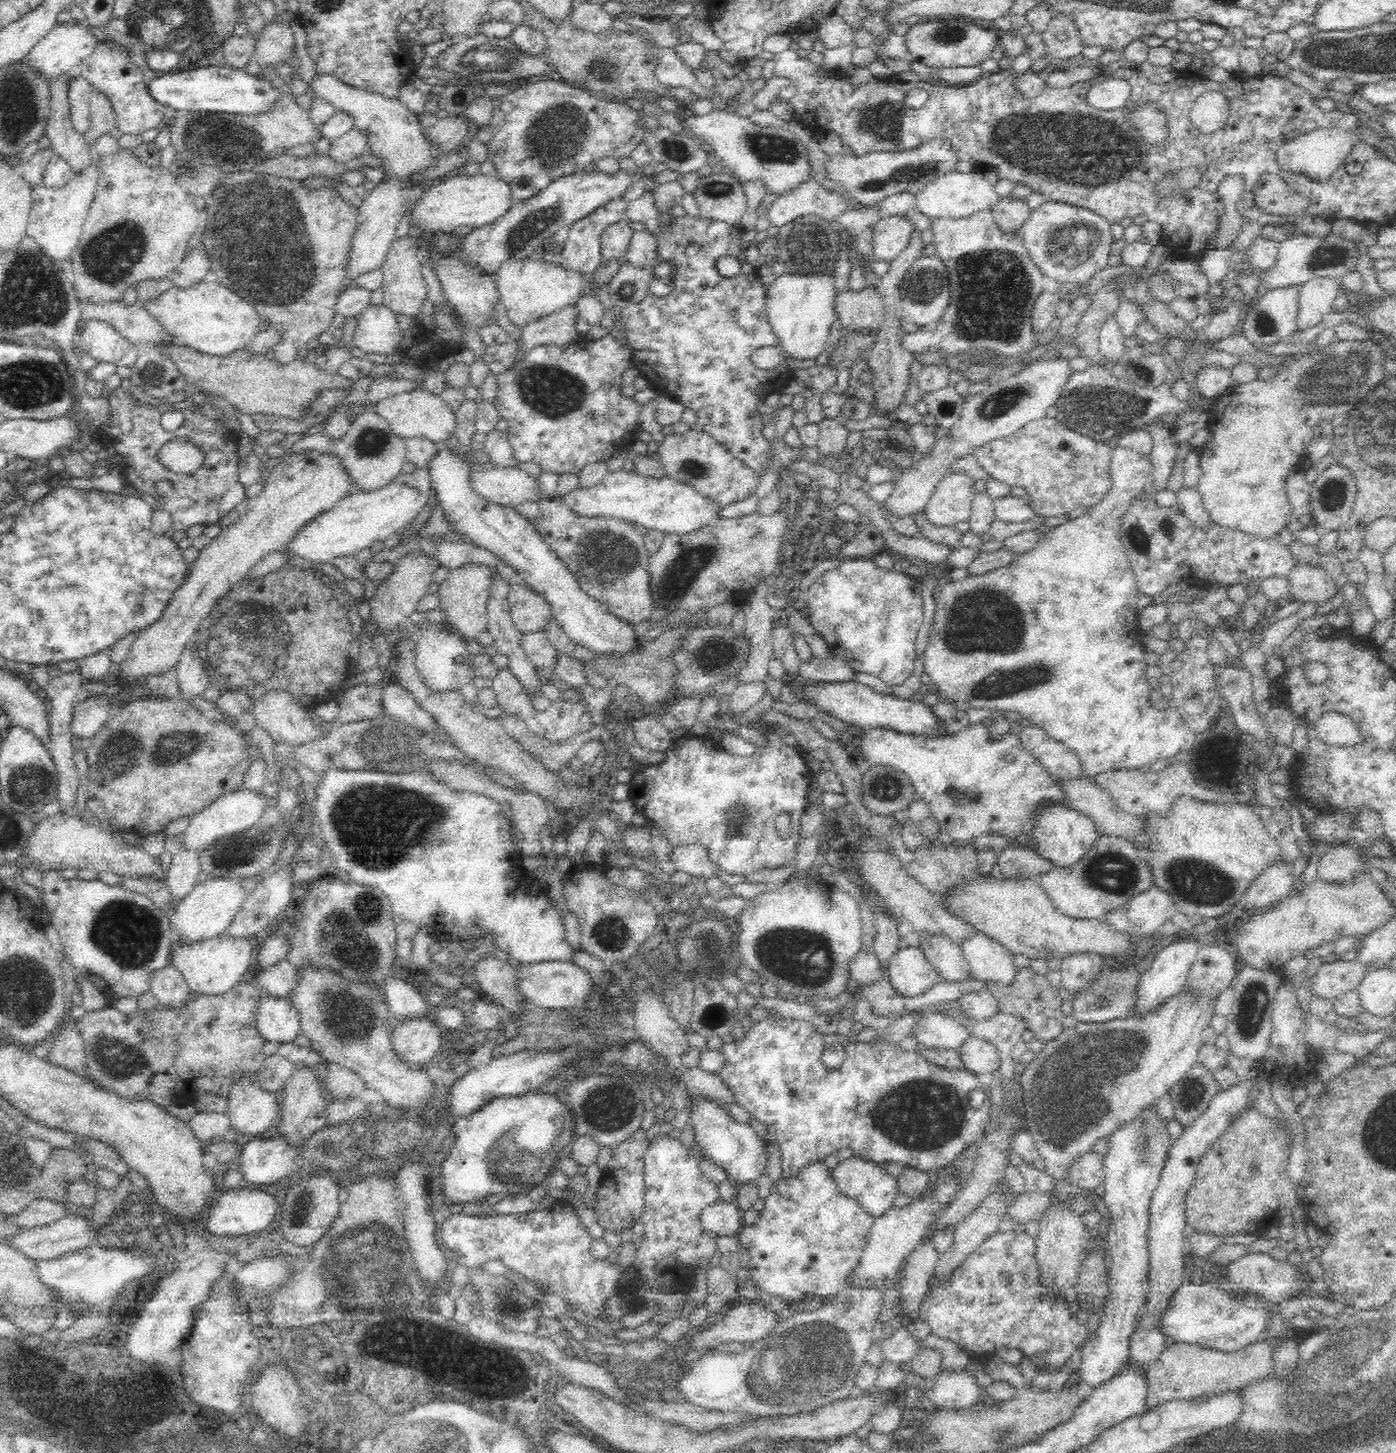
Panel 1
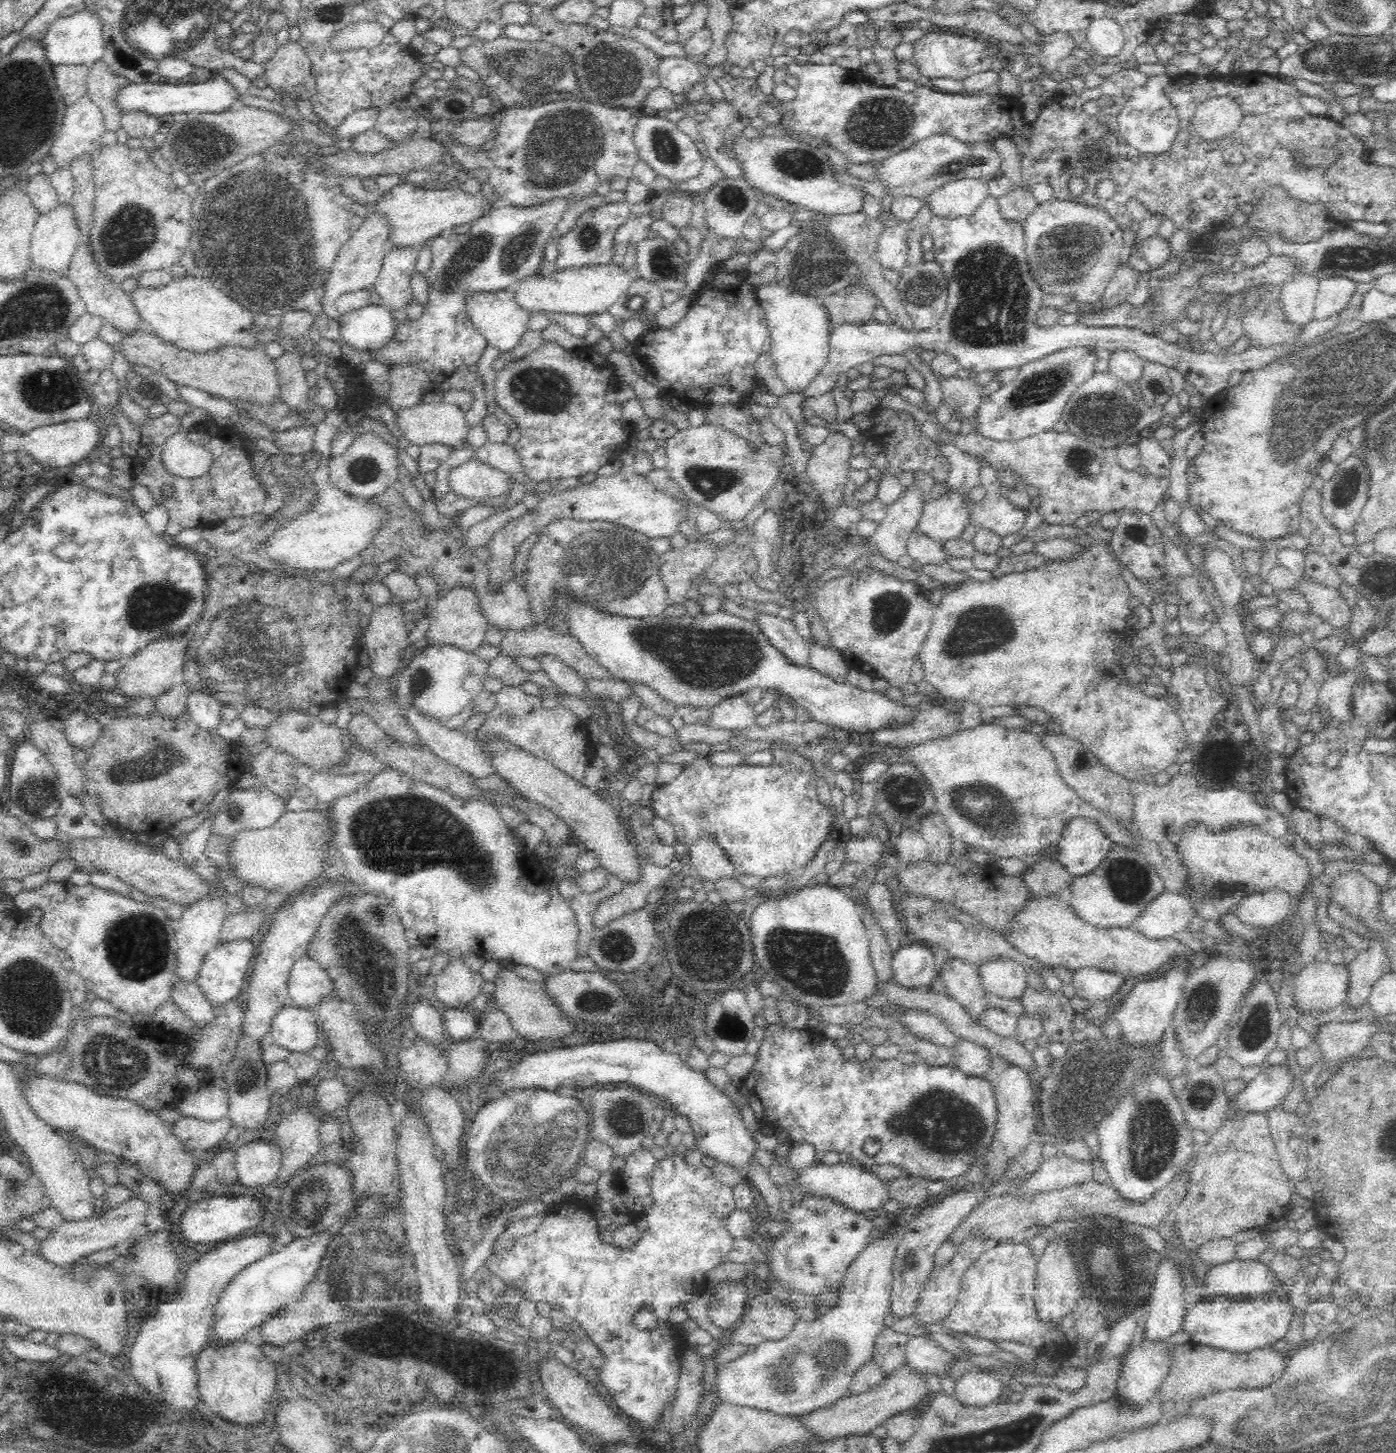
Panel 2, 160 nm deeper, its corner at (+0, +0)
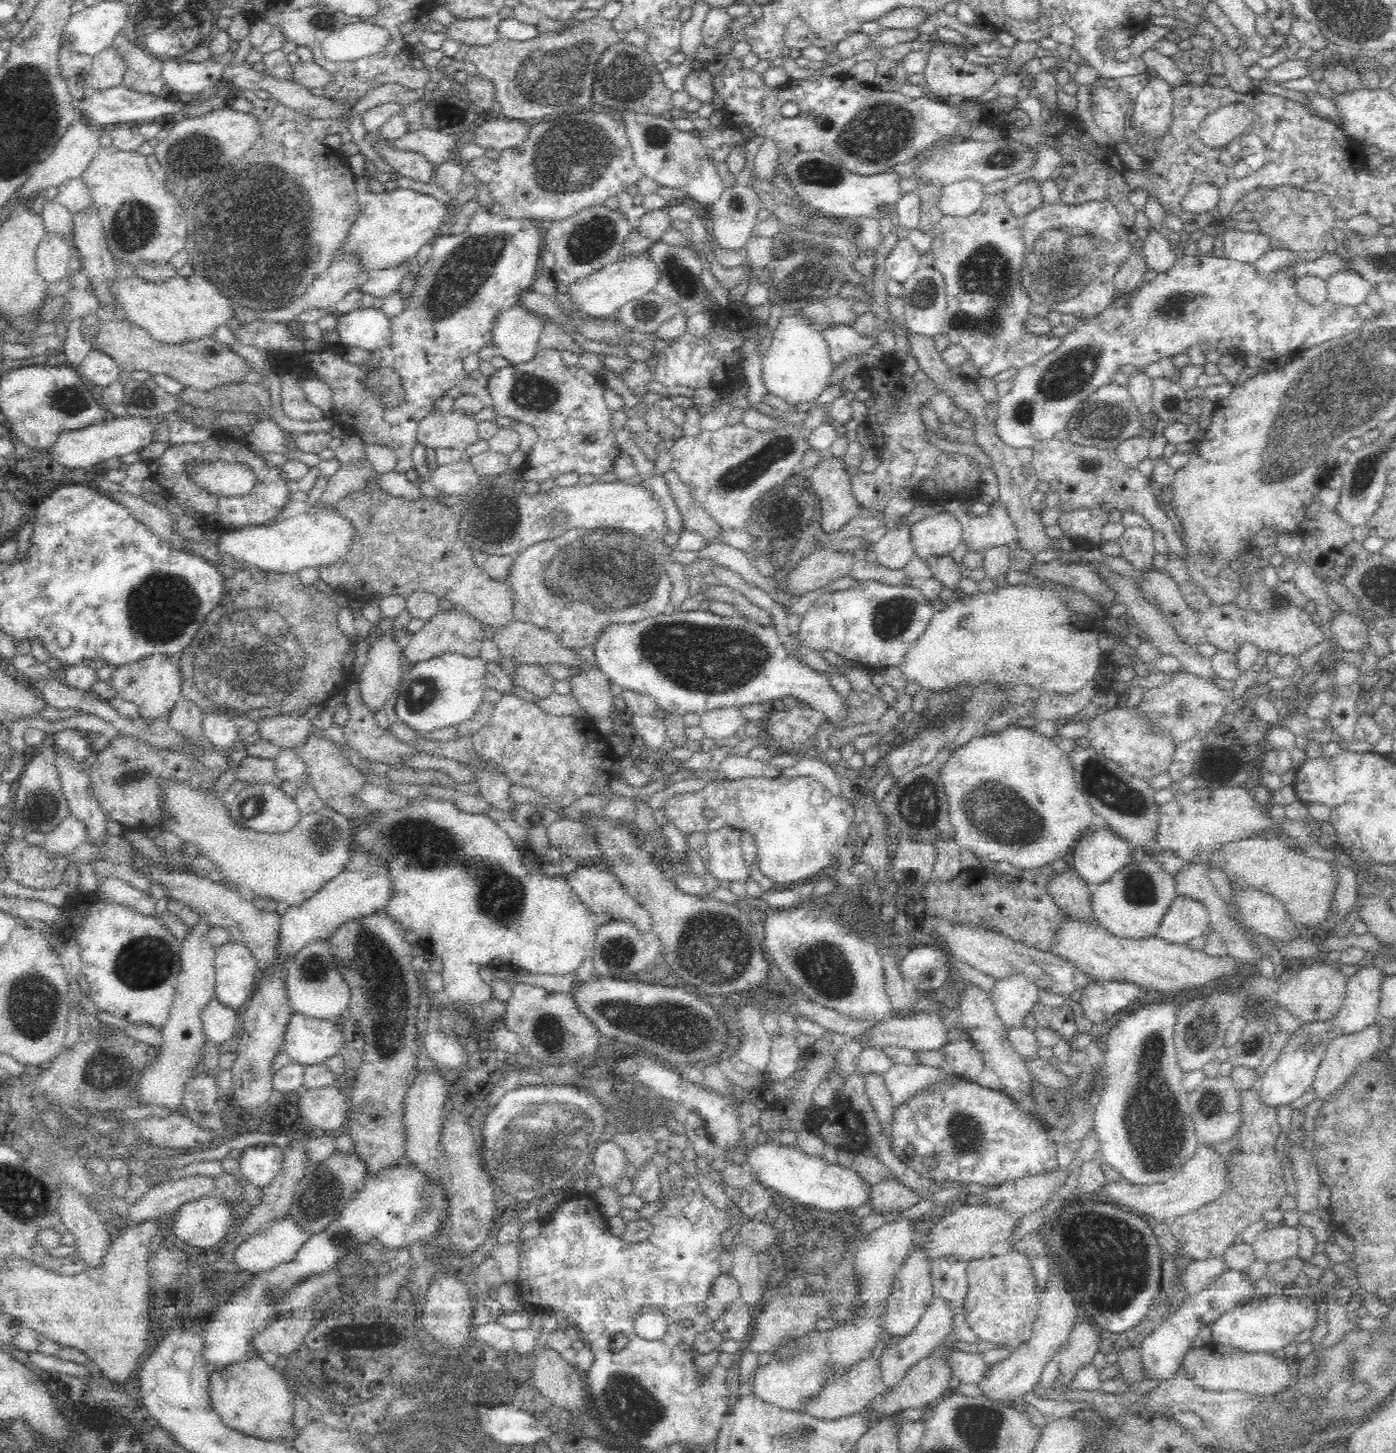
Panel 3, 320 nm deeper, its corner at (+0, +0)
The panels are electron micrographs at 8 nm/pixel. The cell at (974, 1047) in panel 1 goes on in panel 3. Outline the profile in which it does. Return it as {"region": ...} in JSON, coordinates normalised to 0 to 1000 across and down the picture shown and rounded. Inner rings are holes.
{"region":[[[694,714],[678,717],[675,722],[676,722],[676,729],[682,734],[683,739],[699,744],[704,736],[704,728]]]}

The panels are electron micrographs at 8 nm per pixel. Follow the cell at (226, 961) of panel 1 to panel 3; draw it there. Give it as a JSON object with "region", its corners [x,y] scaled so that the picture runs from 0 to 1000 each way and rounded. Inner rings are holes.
{"region":[[[165,647],[156,652],[153,663],[153,688],[172,696],[174,691],[181,687],[183,666],[183,660],[176,650]]]}

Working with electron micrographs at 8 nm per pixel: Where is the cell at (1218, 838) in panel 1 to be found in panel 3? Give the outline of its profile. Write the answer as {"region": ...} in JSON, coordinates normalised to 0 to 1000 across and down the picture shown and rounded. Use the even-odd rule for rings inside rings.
{"region":[[[903,574],[880,579],[870,584],[862,594],[866,597],[877,600],[884,614],[890,611],[899,611],[917,619],[931,641],[940,638],[947,640],[951,629],[956,626],[958,602],[955,602],[951,595],[936,588],[932,583],[925,583],[923,578],[915,578],[912,575]]]}

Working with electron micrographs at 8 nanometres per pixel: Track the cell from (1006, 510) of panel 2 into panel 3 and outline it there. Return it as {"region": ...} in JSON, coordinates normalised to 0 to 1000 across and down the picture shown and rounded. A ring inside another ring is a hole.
{"region":[[[682,341],[675,343],[676,351],[684,354],[689,361],[689,374],[693,378],[703,380],[706,376],[723,375],[729,372],[728,361],[722,351],[715,345],[707,343],[706,354],[700,355],[693,353]]]}

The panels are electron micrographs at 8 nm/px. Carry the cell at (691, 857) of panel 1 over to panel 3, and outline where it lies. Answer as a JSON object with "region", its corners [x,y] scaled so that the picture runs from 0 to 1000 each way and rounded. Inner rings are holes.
{"region":[[[517,569],[506,574],[504,590],[507,602],[519,607],[535,607],[537,597],[534,596],[531,585],[531,573]]]}

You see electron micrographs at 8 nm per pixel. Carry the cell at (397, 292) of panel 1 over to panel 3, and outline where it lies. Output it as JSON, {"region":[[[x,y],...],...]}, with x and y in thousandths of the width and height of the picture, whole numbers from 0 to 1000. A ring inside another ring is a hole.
{"region":[[[294,180],[288,180],[277,186],[266,186],[264,193],[258,198],[258,200],[274,206],[285,202],[287,200],[288,193],[294,187]]]}

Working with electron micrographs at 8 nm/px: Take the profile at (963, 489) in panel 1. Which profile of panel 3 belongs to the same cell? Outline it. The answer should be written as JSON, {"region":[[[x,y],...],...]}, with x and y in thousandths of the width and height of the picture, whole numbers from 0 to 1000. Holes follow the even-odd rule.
{"region":[[[675,351],[665,354],[668,357],[662,357],[652,363],[655,381],[660,387],[668,382],[681,381],[689,373],[689,361],[684,354]]]}

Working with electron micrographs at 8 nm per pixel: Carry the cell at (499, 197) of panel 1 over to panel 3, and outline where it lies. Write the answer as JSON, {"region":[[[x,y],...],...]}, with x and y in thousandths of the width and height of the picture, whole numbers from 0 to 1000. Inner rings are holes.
{"region":[[[254,121],[255,134],[258,148],[243,175],[256,173],[260,179],[263,187],[282,184],[288,180],[297,178],[299,173],[307,168],[309,169],[317,160],[326,143],[315,138],[301,134],[294,129],[281,129],[269,134],[264,132],[261,123]]]}

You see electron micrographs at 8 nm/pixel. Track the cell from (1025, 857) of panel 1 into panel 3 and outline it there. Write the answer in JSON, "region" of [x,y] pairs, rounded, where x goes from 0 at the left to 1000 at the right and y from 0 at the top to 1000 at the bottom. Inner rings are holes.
{"region":[[[768,597],[763,600],[755,601],[749,608],[752,618],[755,622],[768,632],[775,632],[785,636],[782,632],[781,613]]]}

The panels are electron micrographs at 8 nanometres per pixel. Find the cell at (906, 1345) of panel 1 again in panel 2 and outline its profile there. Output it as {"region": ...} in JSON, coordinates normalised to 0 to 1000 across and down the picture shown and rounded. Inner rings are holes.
{"region":[[[652,919],[652,922],[648,926],[648,939],[652,943],[659,945],[668,945],[676,947],[678,940],[685,934],[678,930],[675,926],[667,922],[665,919]]]}

